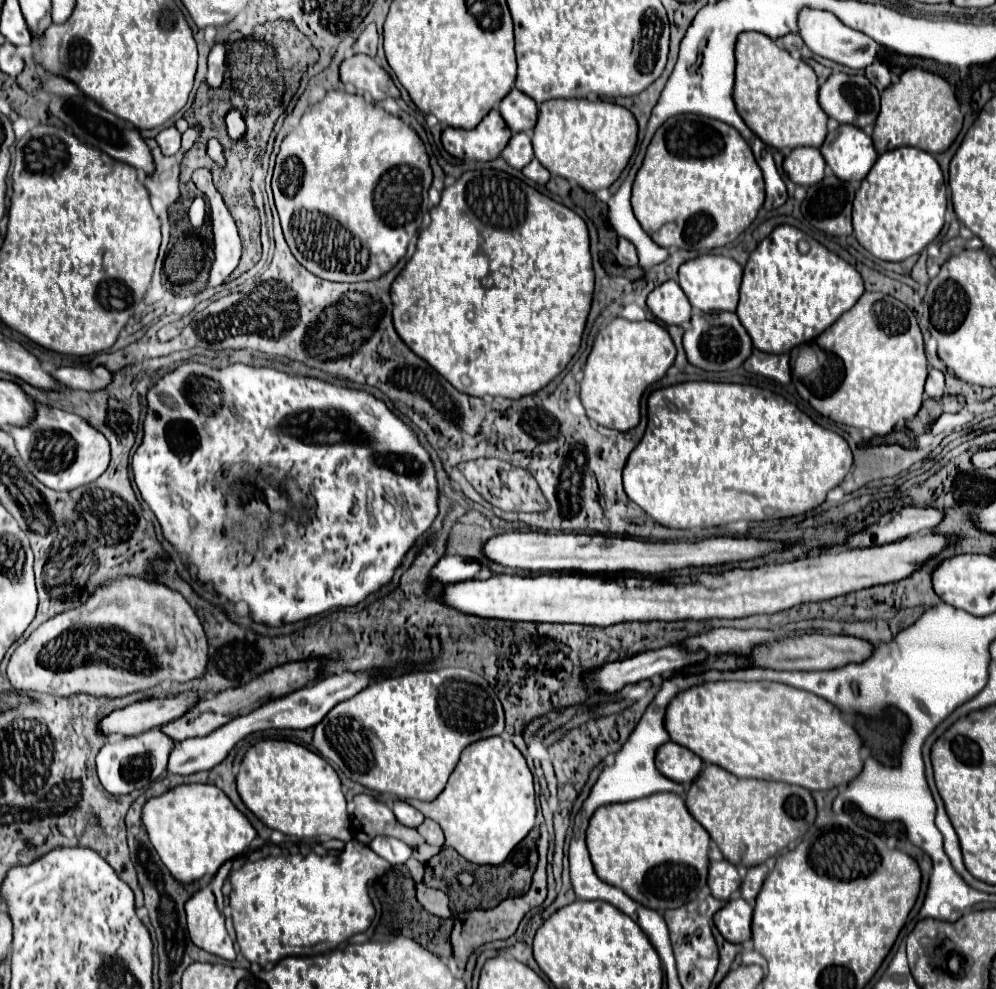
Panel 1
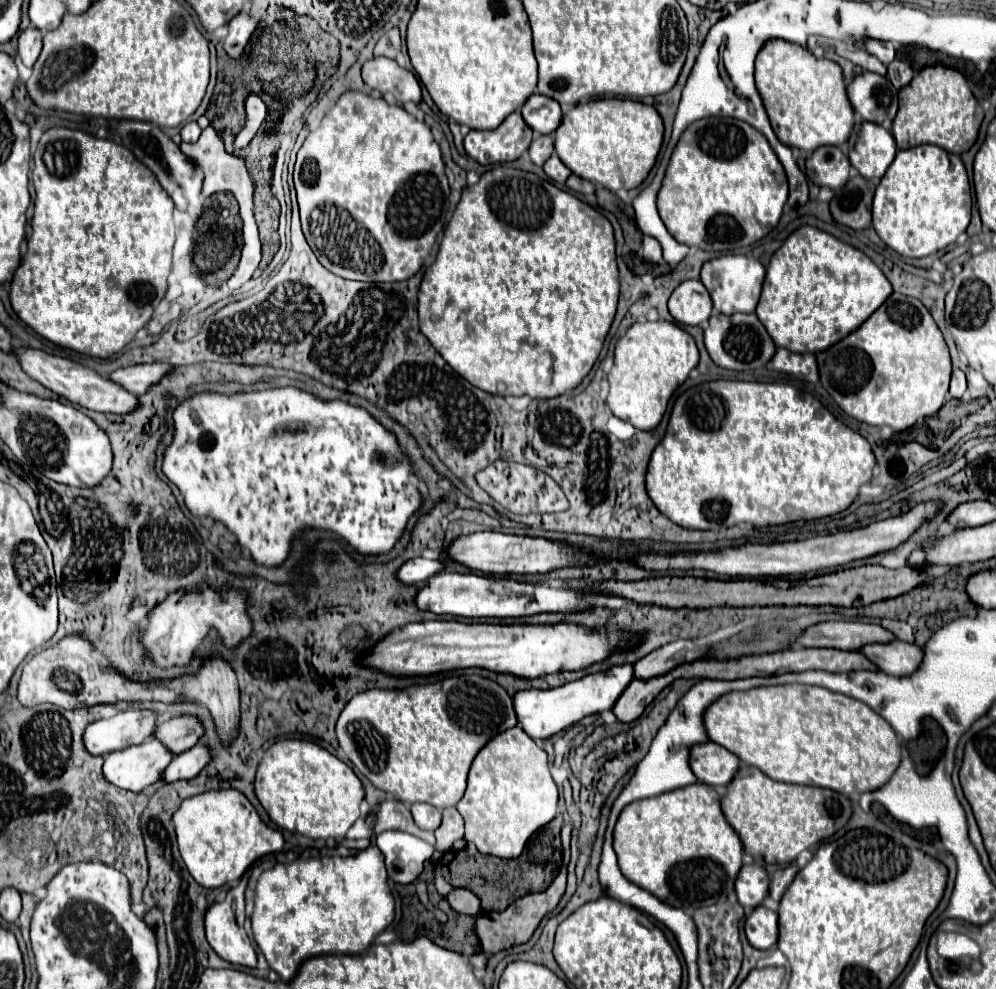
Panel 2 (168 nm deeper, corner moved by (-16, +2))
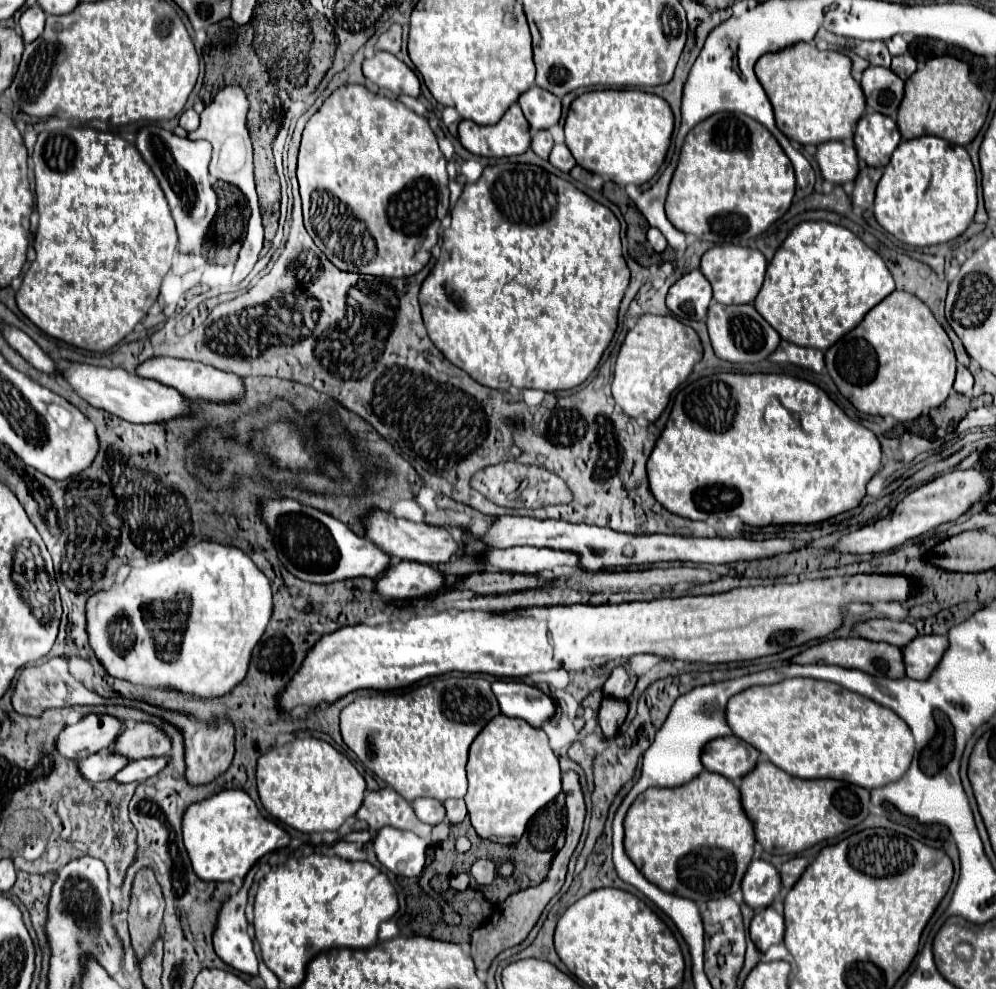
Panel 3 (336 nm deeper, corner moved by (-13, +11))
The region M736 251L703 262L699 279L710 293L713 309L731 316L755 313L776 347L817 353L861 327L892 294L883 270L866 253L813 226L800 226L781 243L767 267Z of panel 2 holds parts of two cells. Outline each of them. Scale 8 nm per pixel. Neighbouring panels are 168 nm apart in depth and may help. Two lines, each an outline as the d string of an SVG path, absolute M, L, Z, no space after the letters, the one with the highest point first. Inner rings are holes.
M802 225L770 257L755 314L776 347L817 353L861 327L892 292L883 270L866 253L829 232Z
M734 251L704 261L703 266L701 266L701 273L699 273L699 279L710 293L713 309L716 309L716 311L722 314L727 314L727 316L735 313L755 313L765 280L765 267L760 261L754 259L753 256L750 256L748 253L746 253L747 256L736 256L736 254L744 253Z

